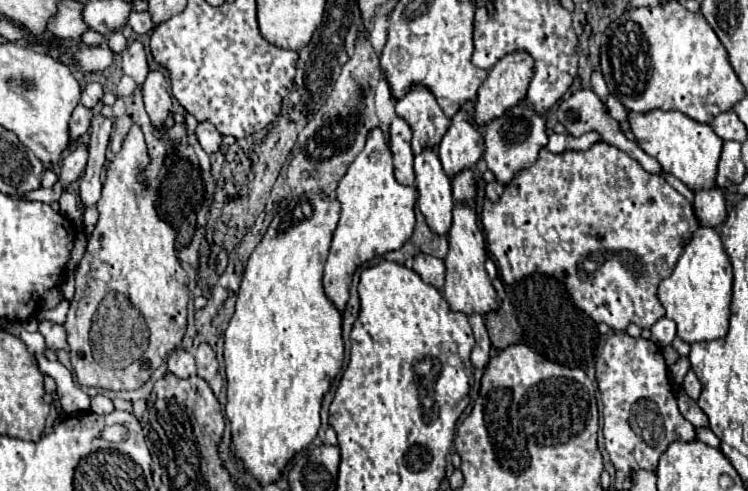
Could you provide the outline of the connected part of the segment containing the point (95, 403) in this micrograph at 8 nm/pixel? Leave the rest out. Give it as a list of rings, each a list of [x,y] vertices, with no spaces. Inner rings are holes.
[[[97,394],[97,396],[91,398],[91,410],[93,410],[95,414],[109,414],[109,412],[113,412],[115,408],[113,408],[113,404],[111,404],[109,398]]]

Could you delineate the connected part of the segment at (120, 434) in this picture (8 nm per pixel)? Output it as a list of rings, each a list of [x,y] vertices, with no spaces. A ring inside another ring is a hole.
[[[113,424],[113,426],[107,426],[103,432],[101,432],[101,438],[105,438],[107,442],[123,442],[127,438],[127,428],[123,424]]]

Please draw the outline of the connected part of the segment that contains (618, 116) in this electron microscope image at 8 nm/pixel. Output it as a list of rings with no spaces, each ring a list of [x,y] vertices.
[[[609,94],[609,98],[607,98],[607,112],[609,112],[609,116],[611,116],[613,120],[617,120],[617,122],[625,120],[625,116],[627,116],[625,106],[623,106],[621,102],[617,102],[617,98],[613,98],[611,94]]]

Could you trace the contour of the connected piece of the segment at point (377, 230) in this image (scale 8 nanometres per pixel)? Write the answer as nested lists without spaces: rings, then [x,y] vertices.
[[[375,128],[369,132],[363,152],[353,160],[337,188],[337,200],[341,202],[341,218],[333,234],[331,252],[325,264],[323,286],[329,300],[339,310],[343,310],[349,300],[349,286],[355,270],[375,256],[399,250],[413,234],[415,226],[417,190],[395,180],[391,150],[381,130]]]

